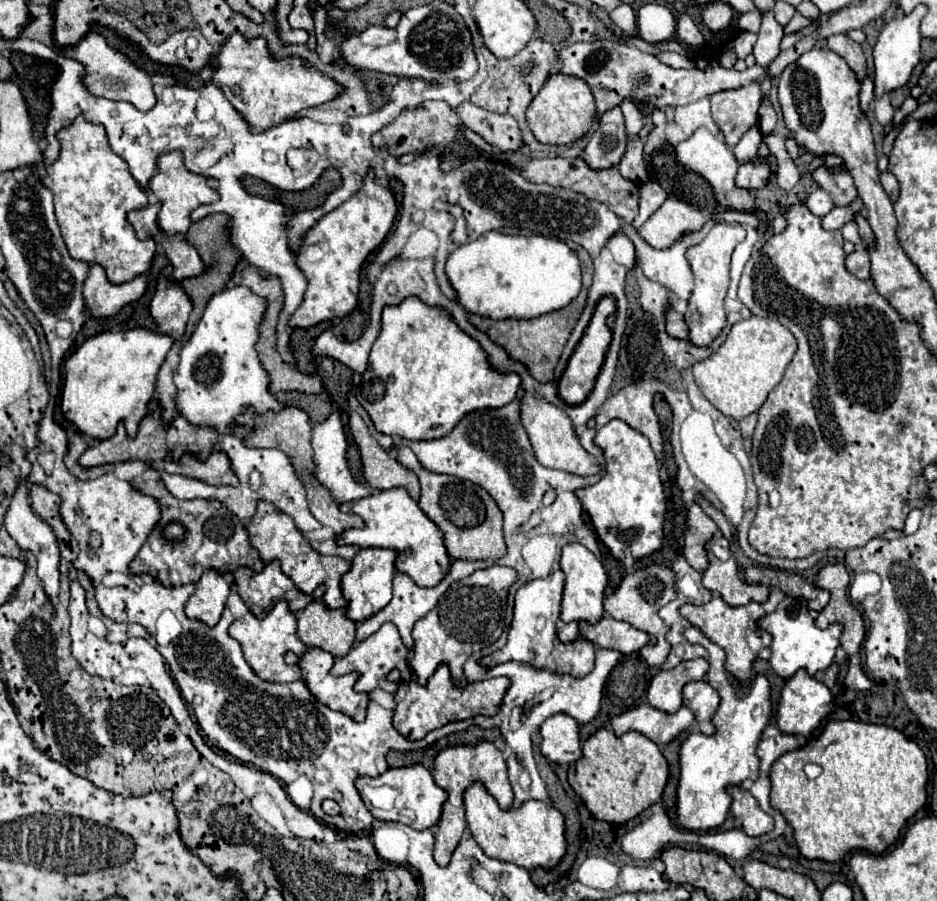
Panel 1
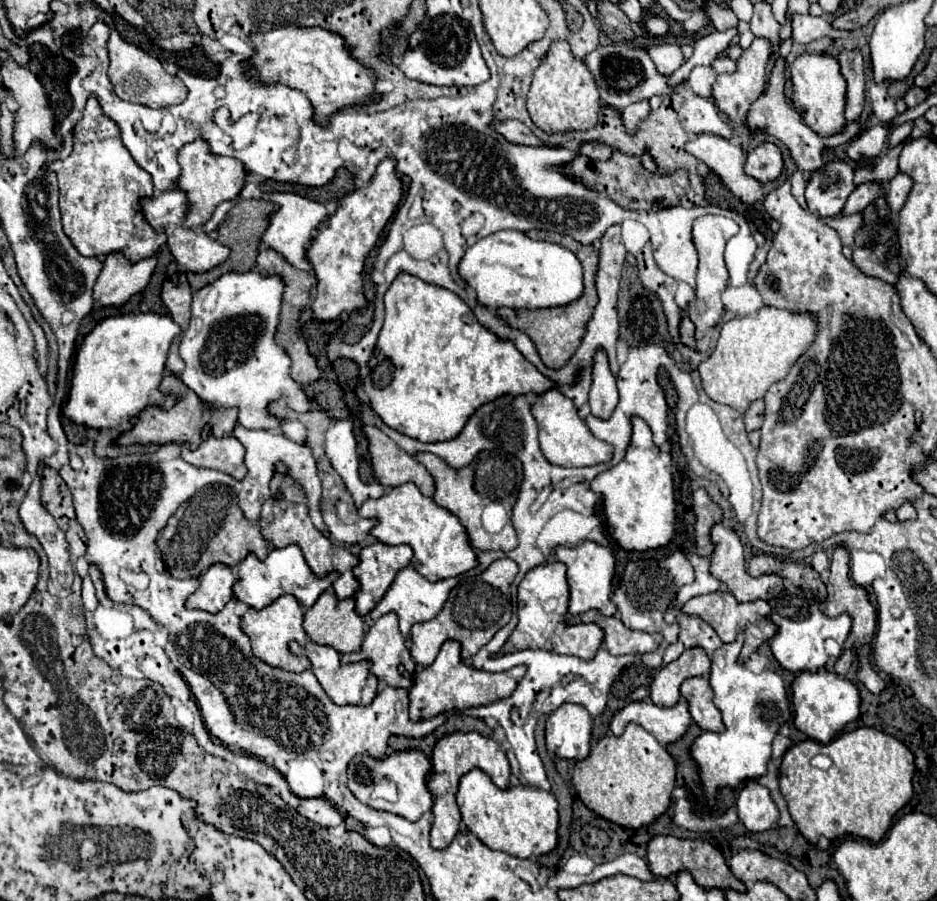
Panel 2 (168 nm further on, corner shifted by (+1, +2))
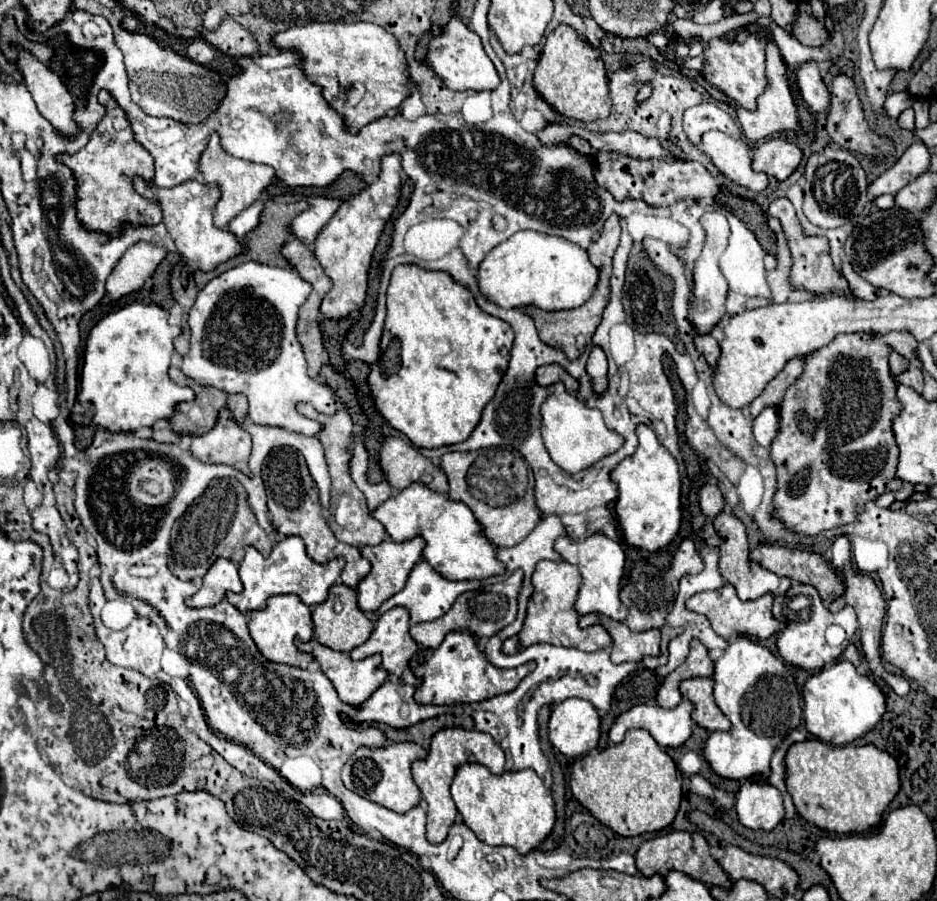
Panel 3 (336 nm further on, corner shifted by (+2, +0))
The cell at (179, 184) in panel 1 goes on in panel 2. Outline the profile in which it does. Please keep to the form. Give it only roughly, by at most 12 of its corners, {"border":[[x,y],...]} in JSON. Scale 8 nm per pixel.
{"border":[[204,139],[178,153],[178,189],[192,205],[184,227],[204,225],[236,199],[242,161],[214,155]]}

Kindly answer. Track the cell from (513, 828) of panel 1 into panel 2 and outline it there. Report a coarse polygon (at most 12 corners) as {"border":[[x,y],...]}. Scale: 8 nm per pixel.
{"border":[[482,769],[460,779],[462,821],[520,859],[556,847],[548,791],[498,789]]}

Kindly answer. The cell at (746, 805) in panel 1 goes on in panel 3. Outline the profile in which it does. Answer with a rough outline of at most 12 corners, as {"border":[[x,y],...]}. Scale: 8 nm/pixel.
{"border":[[741,783],[735,803],[749,829],[771,831],[783,799],[771,785]]}

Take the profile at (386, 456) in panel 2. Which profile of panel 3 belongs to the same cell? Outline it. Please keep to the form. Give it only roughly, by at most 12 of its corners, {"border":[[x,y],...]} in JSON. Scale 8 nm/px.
{"border":[[397,437],[379,465],[395,489],[423,483],[447,493],[443,471]]}

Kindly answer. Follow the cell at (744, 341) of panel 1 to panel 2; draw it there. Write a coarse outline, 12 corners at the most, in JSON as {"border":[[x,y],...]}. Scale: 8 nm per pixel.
{"border":[[762,307],[724,323],[700,363],[746,413],[816,339],[818,319]]}

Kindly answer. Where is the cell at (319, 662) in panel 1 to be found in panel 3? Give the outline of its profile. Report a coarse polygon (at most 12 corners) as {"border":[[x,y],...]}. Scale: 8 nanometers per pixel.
{"border":[[317,639],[295,645],[319,661],[339,699],[361,705],[383,685],[379,655],[353,661]]}

